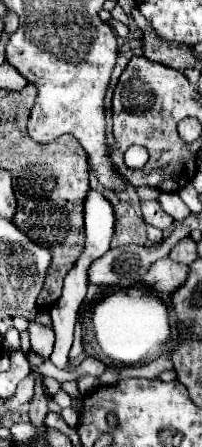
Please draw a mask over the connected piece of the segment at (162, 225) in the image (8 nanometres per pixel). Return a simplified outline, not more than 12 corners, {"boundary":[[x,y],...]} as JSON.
{"boundary":[[140,200],[146,224],[160,230],[172,226],[172,218],[158,200]]}

